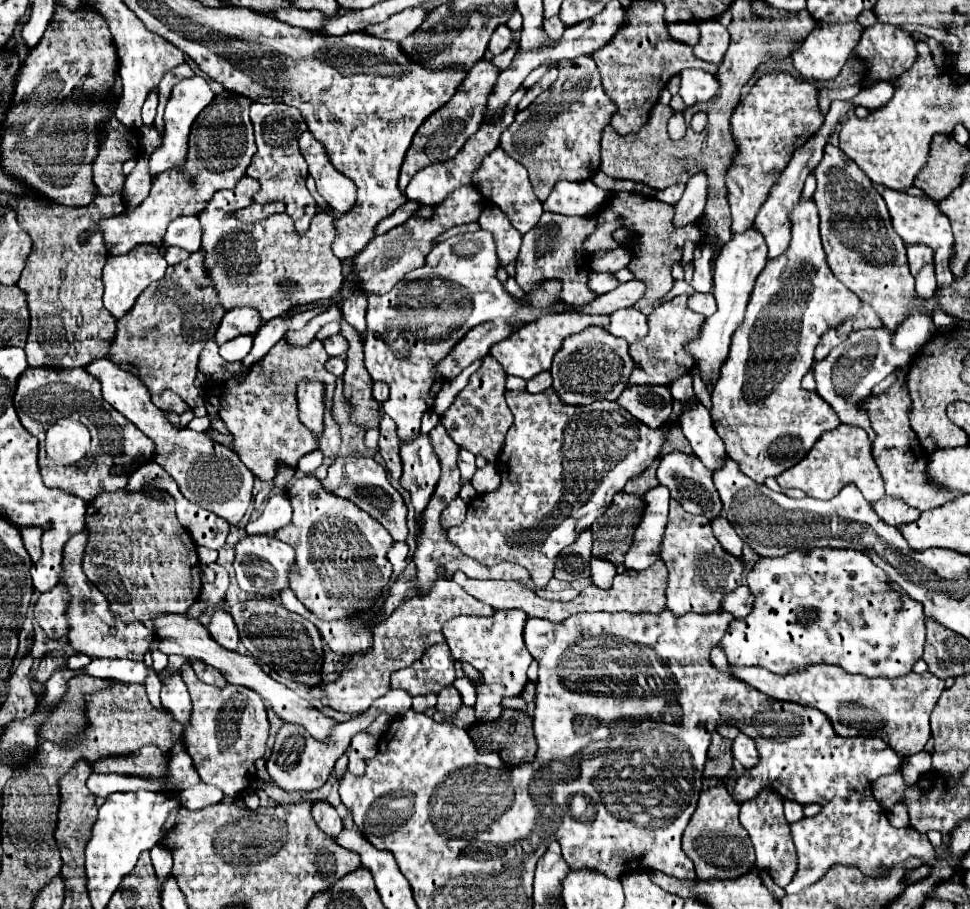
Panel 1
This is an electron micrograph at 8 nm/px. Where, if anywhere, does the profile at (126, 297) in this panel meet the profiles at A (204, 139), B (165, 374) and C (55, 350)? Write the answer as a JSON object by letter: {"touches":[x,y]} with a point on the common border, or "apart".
{"A":{"touches":[153,247]},"B":{"touches":[140,294]},"C":{"touches":[103,292]}}

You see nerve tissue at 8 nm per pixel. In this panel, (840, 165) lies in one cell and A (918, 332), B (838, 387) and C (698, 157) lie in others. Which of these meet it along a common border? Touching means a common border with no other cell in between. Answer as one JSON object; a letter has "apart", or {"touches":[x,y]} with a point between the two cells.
{"A":{"touches":[905,320]},"B":{"touches":[888,328]},"C":"apart"}

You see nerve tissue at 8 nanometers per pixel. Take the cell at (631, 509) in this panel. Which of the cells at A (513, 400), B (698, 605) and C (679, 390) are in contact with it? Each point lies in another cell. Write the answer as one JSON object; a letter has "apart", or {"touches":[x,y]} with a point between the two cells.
{"A":{"touches":[605,510]},"B":"apart","C":"apart"}

